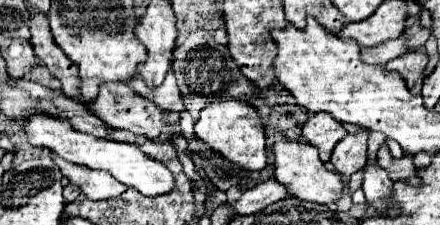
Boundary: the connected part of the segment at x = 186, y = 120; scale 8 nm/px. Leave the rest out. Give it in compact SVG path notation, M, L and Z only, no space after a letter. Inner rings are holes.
M186 110L180 113L180 126L183 130L183 135L187 140L195 138L194 134L194 120Z

